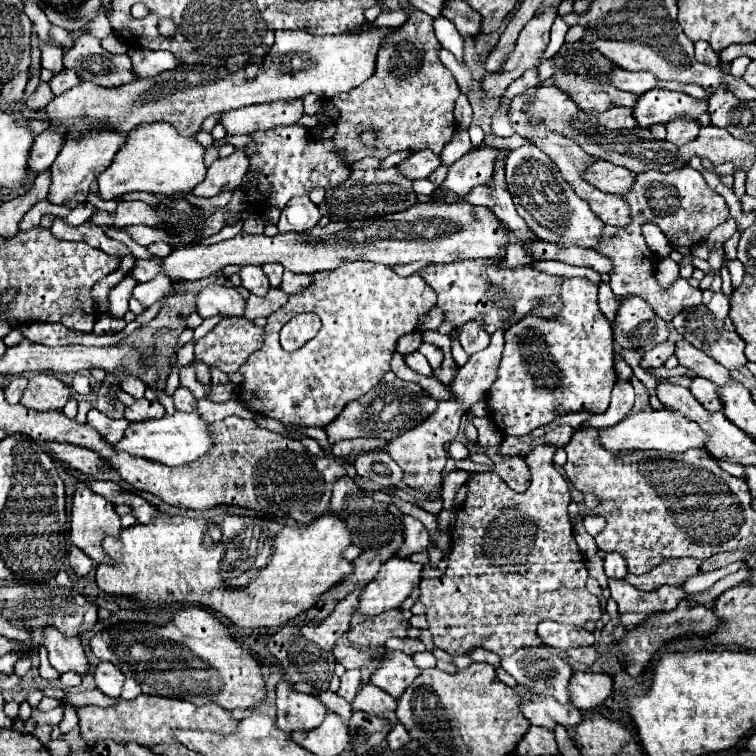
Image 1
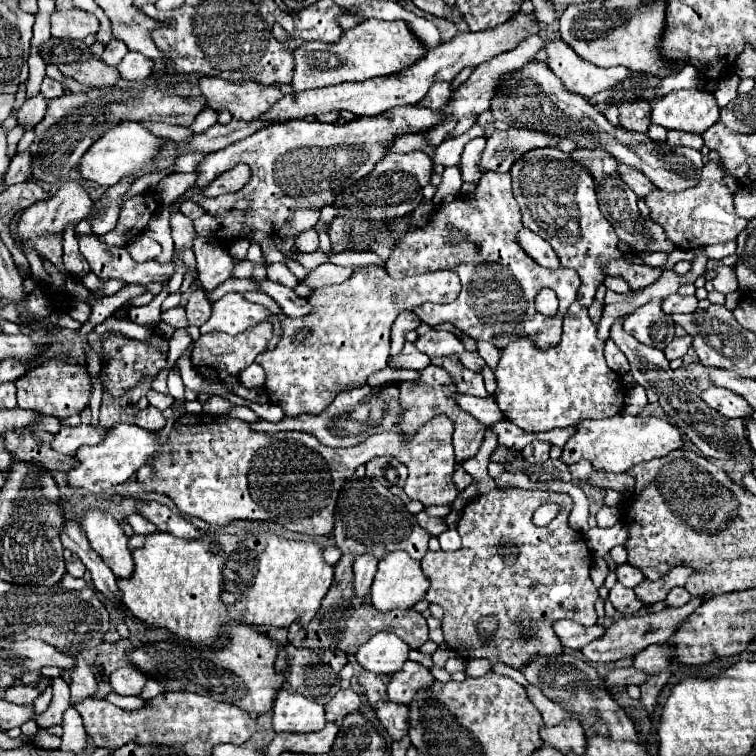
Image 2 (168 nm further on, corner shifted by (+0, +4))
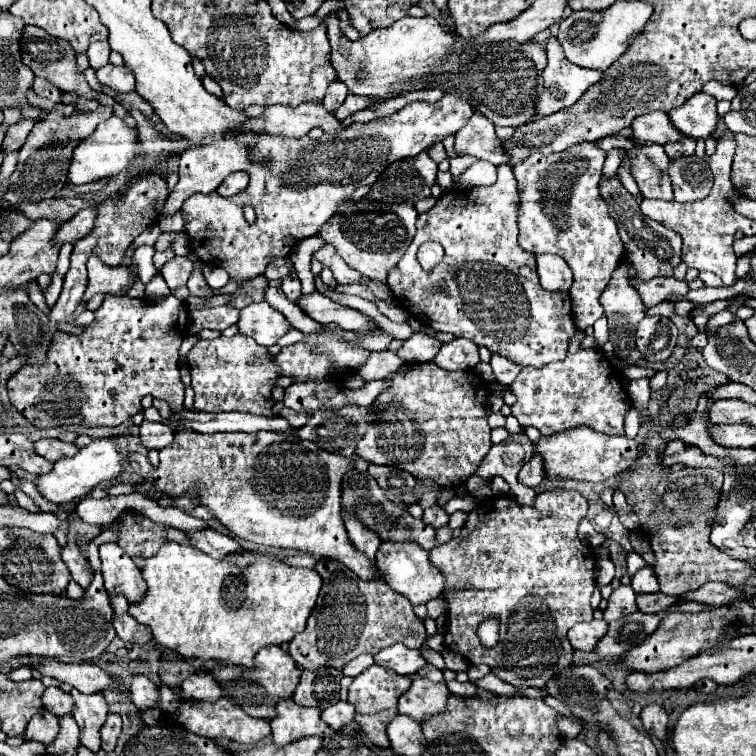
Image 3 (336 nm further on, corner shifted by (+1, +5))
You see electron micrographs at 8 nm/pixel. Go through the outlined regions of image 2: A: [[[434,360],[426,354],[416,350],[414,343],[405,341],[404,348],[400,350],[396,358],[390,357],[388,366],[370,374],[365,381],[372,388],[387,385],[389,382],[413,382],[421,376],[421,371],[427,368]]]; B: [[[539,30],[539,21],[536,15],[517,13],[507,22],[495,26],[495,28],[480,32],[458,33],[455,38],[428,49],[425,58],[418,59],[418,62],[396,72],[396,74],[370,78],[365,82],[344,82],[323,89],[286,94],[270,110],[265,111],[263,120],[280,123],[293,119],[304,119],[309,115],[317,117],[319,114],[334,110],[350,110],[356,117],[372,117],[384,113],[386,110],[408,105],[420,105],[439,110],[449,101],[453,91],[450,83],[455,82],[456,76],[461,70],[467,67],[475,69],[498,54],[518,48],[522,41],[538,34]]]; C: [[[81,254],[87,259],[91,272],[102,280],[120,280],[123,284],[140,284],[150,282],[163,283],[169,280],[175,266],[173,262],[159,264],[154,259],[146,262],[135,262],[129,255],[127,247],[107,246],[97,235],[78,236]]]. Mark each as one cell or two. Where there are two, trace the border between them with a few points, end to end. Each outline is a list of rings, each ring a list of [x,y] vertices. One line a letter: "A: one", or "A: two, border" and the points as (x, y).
A: two, border (387, 366), (400, 369), (417, 369), (420, 372)
B: two, border (449, 83), (446, 81), (436, 81), (428, 89), (419, 104)
C: one

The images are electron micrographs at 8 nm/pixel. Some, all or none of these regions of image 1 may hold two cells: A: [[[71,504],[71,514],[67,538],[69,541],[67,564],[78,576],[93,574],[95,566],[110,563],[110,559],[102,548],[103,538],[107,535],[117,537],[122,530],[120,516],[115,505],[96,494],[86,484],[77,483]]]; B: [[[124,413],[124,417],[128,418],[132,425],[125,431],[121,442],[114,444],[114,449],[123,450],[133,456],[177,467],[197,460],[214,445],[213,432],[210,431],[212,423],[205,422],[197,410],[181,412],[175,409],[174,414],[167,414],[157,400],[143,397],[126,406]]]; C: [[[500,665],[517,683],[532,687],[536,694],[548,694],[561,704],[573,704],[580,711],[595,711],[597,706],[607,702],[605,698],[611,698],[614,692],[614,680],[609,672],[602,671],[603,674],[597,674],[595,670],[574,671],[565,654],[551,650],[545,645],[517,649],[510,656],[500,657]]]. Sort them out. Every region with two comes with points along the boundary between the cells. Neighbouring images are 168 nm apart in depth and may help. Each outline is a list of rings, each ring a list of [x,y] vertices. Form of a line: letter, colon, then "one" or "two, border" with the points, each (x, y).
A: two, border (69, 544), (76, 545), (95, 565)
B: two, border (166, 413), (157, 418), (134, 421), (132, 423)
C: two, border (574, 671), (567, 684), (567, 694), (570, 702)

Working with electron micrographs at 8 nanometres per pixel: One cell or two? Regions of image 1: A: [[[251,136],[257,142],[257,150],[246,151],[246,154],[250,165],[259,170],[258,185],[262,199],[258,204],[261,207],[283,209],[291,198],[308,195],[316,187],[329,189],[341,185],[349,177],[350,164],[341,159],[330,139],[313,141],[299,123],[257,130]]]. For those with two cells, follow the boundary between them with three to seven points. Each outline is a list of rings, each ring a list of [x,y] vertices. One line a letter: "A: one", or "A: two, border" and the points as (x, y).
A: one

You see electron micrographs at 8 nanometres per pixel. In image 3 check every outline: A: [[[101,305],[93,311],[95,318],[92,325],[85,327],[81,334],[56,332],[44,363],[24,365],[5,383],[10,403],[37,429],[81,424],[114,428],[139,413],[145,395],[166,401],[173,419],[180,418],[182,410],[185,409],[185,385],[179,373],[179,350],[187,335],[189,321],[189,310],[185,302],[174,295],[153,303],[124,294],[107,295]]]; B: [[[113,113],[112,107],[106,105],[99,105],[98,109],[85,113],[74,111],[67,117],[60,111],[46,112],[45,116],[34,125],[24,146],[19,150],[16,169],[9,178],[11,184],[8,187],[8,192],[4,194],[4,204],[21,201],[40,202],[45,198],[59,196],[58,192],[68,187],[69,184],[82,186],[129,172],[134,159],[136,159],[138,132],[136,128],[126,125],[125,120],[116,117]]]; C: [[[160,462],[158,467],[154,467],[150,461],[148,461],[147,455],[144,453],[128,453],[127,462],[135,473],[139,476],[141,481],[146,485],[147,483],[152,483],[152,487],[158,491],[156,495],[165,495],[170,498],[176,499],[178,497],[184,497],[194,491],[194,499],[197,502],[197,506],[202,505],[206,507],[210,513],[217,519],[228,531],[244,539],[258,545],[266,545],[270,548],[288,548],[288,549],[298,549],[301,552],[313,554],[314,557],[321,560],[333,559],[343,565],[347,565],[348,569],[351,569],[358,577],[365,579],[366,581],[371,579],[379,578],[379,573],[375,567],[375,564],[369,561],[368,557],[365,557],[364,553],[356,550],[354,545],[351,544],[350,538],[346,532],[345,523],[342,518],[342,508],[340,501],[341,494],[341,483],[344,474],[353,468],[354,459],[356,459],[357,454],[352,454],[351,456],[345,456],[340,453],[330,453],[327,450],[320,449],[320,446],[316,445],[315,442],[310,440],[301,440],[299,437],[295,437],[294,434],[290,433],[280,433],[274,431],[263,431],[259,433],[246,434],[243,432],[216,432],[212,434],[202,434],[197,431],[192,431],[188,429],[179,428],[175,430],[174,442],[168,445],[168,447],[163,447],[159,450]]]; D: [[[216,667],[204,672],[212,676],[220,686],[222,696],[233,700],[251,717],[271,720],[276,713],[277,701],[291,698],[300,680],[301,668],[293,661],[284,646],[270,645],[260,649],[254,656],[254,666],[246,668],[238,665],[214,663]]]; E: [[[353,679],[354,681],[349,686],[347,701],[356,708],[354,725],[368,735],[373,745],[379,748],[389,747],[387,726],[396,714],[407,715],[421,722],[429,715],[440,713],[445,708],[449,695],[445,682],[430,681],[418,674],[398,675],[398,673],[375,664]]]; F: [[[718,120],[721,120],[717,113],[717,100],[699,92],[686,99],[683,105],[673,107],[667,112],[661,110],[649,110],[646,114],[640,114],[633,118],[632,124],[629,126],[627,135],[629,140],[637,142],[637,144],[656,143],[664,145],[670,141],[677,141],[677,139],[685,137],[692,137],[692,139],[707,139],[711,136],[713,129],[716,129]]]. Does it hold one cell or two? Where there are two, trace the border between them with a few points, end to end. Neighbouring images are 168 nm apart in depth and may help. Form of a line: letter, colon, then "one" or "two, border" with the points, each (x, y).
A: one
B: two, border (113, 114), (102, 120), (74, 149), (67, 172), (68, 184)
C: one
D: one
E: two, border (411, 676), (407, 688), (397, 699), (396, 707), (399, 713)
F: two, border (667, 112), (668, 120), (683, 135)

